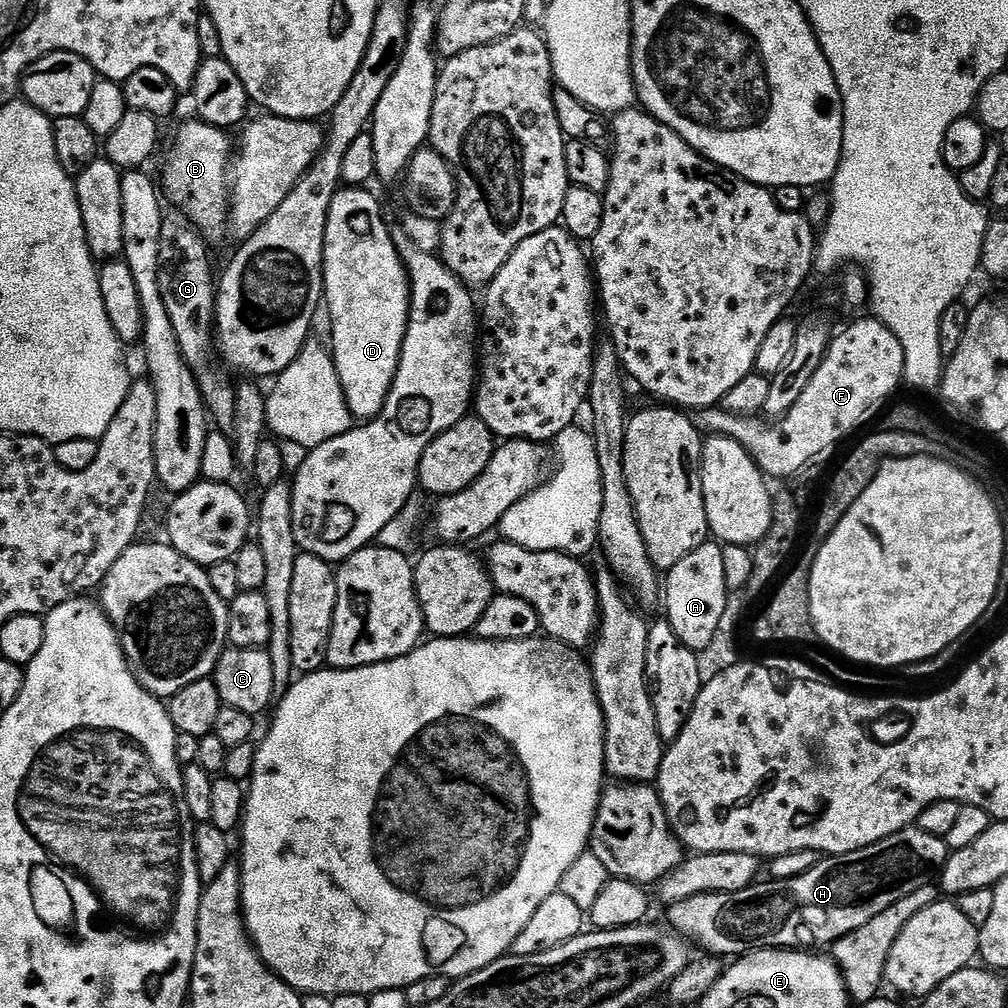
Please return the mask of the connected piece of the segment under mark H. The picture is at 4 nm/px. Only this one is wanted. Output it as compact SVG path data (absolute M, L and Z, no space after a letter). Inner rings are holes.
M909 826L862 850L854 850L845 856L822 858L813 868L806 870L806 874L798 874L798 878L765 879L764 884L754 882L742 890L707 892L686 898L667 909L667 923L671 931L693 945L701 944L705 953L720 958L736 958L757 949L820 950L823 944L831 946L846 934L857 932L870 922L870 918L882 914L886 906L894 906L898 898L906 898L906 894L914 894L914 890L932 884L939 877L949 855L950 849L944 837L926 834L918 827Z

